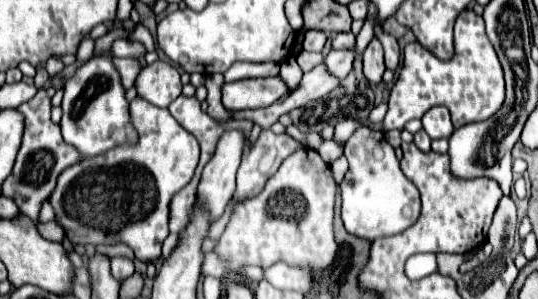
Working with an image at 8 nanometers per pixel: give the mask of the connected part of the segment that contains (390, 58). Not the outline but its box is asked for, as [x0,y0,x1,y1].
[375,24,401,70]

